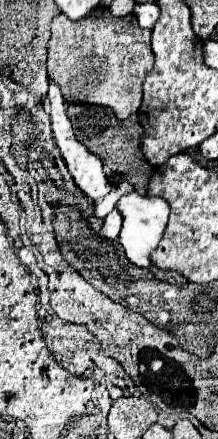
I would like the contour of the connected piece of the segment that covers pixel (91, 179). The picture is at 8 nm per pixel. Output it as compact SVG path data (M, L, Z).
M50 82L50 90L48 90L48 100L50 100L50 106L52 106L52 110L50 110L50 120L52 120L52 134L54 134L54 140L56 140L56 146L58 146L58 150L60 150L60 156L62 156L62 160L64 160L64 164L66 164L66 168L68 168L68 172L70 172L70 176L74 178L74 182L76 182L76 186L84 192L84 196L92 202L92 204L96 204L98 200L102 200L108 192L110 192L110 182L106 180L106 176L104 176L104 170L102 170L102 160L98 158L98 156L94 156L92 152L88 152L76 138L74 138L74 130L72 130L72 124L70 124L70 120L68 120L68 116L66 116L66 108L68 108L68 104L64 102L64 98L62 98L62 94L60 94L60 88L54 84L54 82Z

